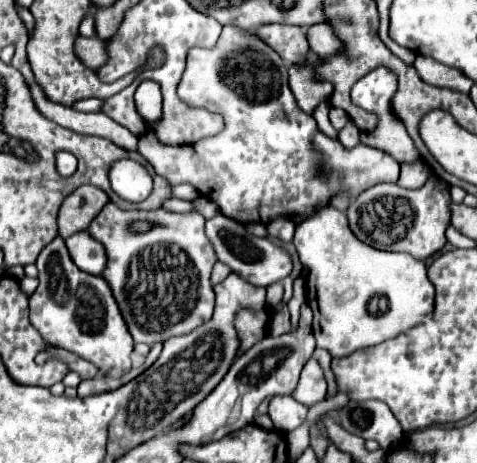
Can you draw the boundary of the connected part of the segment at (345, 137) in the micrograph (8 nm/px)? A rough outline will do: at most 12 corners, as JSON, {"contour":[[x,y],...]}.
{"contour":[[349,118],[338,140],[346,147],[359,144],[360,130]]}

